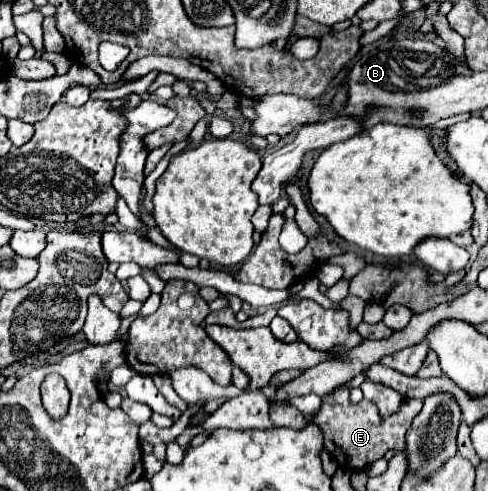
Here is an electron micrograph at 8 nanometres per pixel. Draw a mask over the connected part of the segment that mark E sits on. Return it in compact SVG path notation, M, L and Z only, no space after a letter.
M347 388L337 390L335 398L325 398L321 410L315 416L315 422L321 426L321 430L325 434L325 450L329 450L331 454L343 452L347 456L349 468L353 468L353 470L367 468L371 462L383 458L383 454L389 448L395 452L403 450L405 430L409 428L409 424L413 422L413 416L417 416L423 406L421 400L405 400L399 412L395 412L387 418L381 418L371 402L361 400L357 404L349 404L347 400L349 400Z

